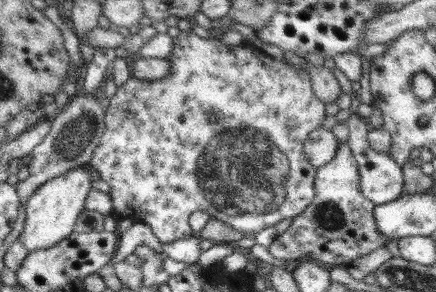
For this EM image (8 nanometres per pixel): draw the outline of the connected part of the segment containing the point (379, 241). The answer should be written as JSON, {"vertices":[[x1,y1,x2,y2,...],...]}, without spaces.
{"vertices":[[339,143,334,158,317,169,313,201,283,233,277,235,269,252,280,260,312,259,326,270,347,266,364,254,384,247,389,239,378,232,374,220,375,204,361,194,357,162,347,143]]}

